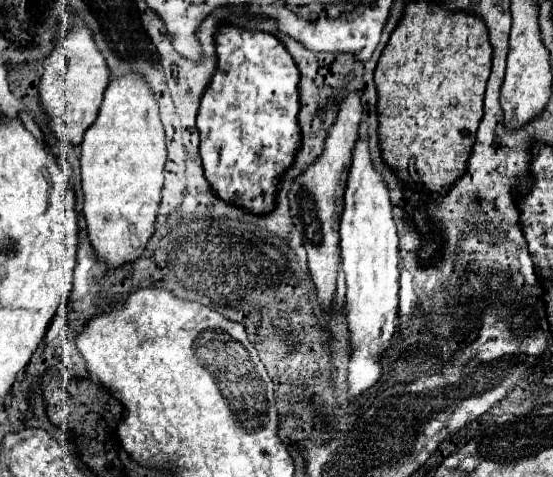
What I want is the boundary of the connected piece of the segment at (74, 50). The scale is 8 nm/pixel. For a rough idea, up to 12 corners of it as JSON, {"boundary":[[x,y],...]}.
{"boundary":[[75,29],[43,61],[39,103],[65,145],[95,123],[109,69]]}

